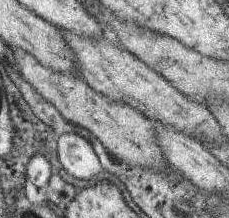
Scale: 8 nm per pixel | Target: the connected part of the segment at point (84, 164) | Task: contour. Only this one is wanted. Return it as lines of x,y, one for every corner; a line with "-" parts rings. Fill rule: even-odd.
67,132
59,137
59,161
71,177
93,179
102,167
93,147
84,137

